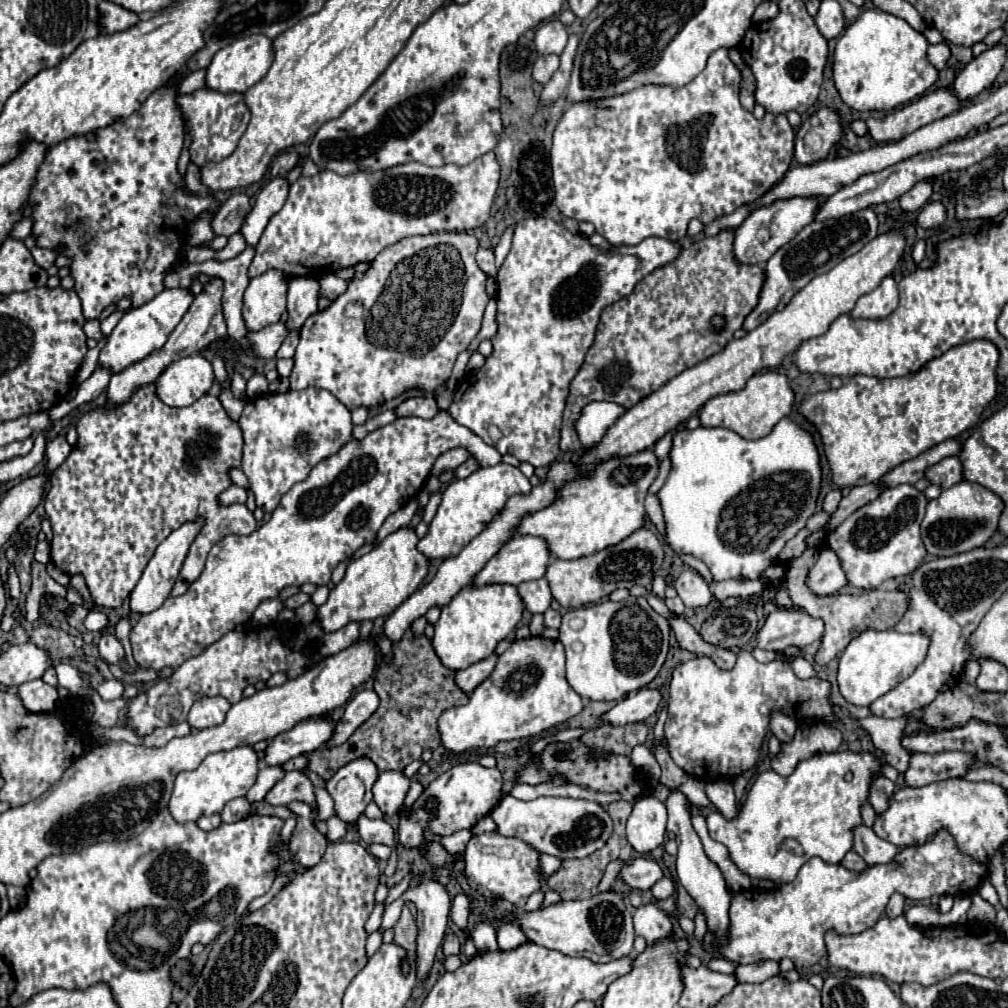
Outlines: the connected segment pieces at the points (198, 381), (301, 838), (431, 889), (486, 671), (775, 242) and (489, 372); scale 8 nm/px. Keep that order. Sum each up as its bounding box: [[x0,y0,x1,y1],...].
[[154,356,214,408],[288,802,328,866],[406,880,450,980],[456,654,498,694],[734,198,820,264],[450,218,680,468]]

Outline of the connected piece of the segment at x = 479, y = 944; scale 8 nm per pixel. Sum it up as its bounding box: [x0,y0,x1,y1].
[472,922,498,952]

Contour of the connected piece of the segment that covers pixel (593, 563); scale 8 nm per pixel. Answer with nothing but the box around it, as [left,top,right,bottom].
[546,528,664,608]

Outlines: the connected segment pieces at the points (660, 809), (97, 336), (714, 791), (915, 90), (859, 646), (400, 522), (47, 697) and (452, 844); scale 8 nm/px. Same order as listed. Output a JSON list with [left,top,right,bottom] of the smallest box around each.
[[626,796,666,852],[83,319,106,348],[706,780,738,818],[832,8,938,110],[838,630,928,706],[376,498,418,542],[18,680,58,712],[426,830,472,852]]

